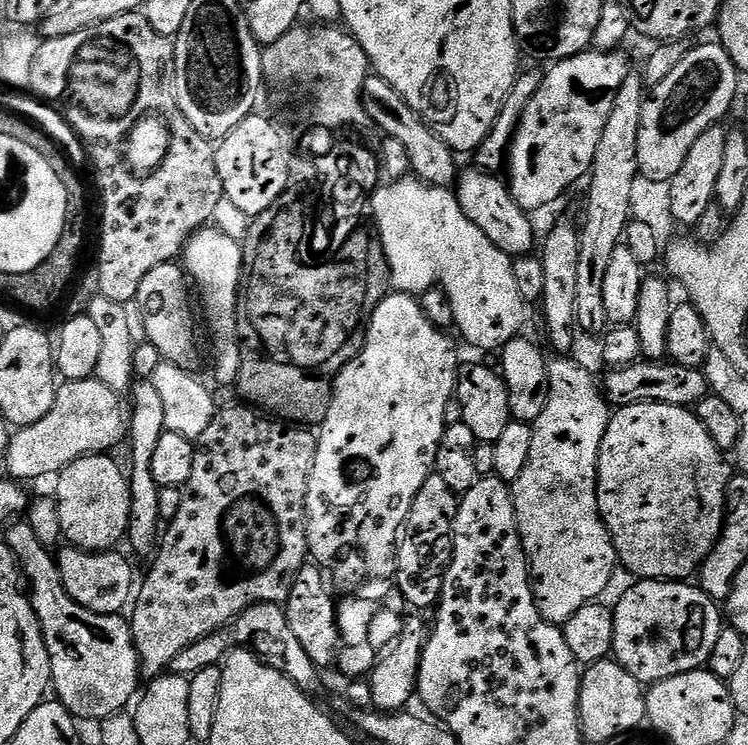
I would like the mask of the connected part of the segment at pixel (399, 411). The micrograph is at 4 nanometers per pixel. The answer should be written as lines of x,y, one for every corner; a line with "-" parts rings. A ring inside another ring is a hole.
393,291
385,296
383,302
376,307
372,319
368,321
367,325
368,337
364,339
364,349
334,377
330,410
326,414
323,424
319,425
318,428
316,465
310,474
308,493
306,494
306,518
308,519
306,538
313,557
320,562
324,562
324,559
334,559
336,553
344,548
346,548
346,552
350,556
378,555
378,566
366,566
360,570
362,577
372,584
373,582
378,582
378,580
391,581
396,575
398,567
398,537
401,535
403,526
408,520
408,515
418,490
422,490
422,482
426,482
426,478
433,475
436,467
438,446
442,442
442,434
445,429
445,409
452,397
456,395
456,382
460,375
462,361
456,357
456,344
448,337
451,335
445,329
435,328
432,325
430,318
426,318
420,301
415,295

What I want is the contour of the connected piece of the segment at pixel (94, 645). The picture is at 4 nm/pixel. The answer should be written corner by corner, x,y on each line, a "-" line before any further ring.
27,522
16,523
7,525
8,533
2,536
2,540
16,556
30,593
32,609
44,635
46,650
50,654
55,699
64,704
77,720
103,722
125,711
133,703
142,681
140,656
134,646
131,623
123,615
98,614
74,602
62,582
57,557
46,546
42,546

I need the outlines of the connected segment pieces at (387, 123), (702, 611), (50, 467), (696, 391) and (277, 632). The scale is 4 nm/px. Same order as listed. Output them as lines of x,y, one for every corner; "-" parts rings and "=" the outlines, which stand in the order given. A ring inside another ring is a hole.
370,74
364,83
364,109
368,115
369,121
381,128
384,136
394,138
406,146
406,150
412,159
412,172
417,180
442,186
443,188
452,188
458,179
458,167
456,168
457,153
453,152
452,147
428,125
422,117
413,110
408,103
386,82
386,78
=
637,579
635,583
633,588
628,588
621,594
620,601
612,608
612,651
616,663
621,664
635,680
645,686
651,686
666,678
674,678
678,674
703,669
714,650
714,642
718,642
718,634
722,627
721,605
711,600
703,587
695,583
692,585
692,582
=
69,380
61,383
56,389
54,406
50,406
50,414
46,418
38,418
25,428
17,428
12,432
12,441
8,444
7,475
17,482
24,480
40,480
43,476
55,477
66,466
84,456
99,456
111,453
120,443
125,443
130,432
130,408
121,393
110,390
101,380
=
641,359
628,368
614,368
602,380
604,399
616,408
625,408
627,404
669,404
679,408
691,409
710,394
703,371
699,368
678,366
663,360
=
278,604
250,606
243,614
236,617
230,631
215,632
198,642
194,642
194,646
186,646
186,650
182,650
182,654
178,654
178,658
174,658
171,671
177,676
190,678
194,674
198,674
198,670
217,667
233,647
231,632
233,638
240,643
237,645
255,652
264,663
281,672
286,678
293,680
302,691
316,694
316,691
319,690
321,669
316,667
316,663
310,658
310,654
306,654
302,642
298,642
298,637
294,635
294,630
290,627
287,611

